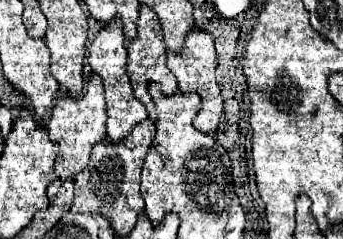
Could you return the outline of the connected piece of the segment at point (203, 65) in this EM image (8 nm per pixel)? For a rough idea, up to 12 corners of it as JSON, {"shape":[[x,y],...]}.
{"shape":[[191,30],[167,68],[179,88],[217,84],[213,36]]}

